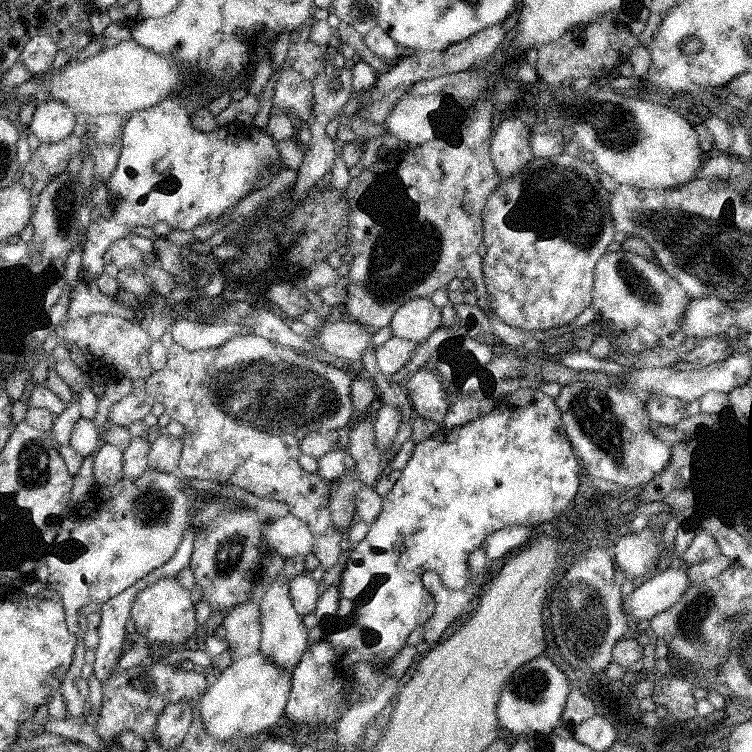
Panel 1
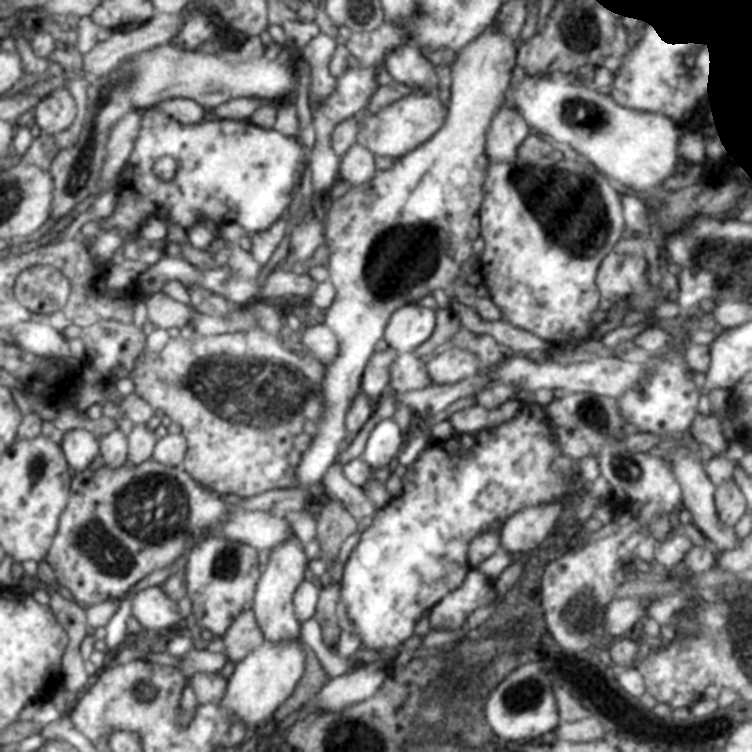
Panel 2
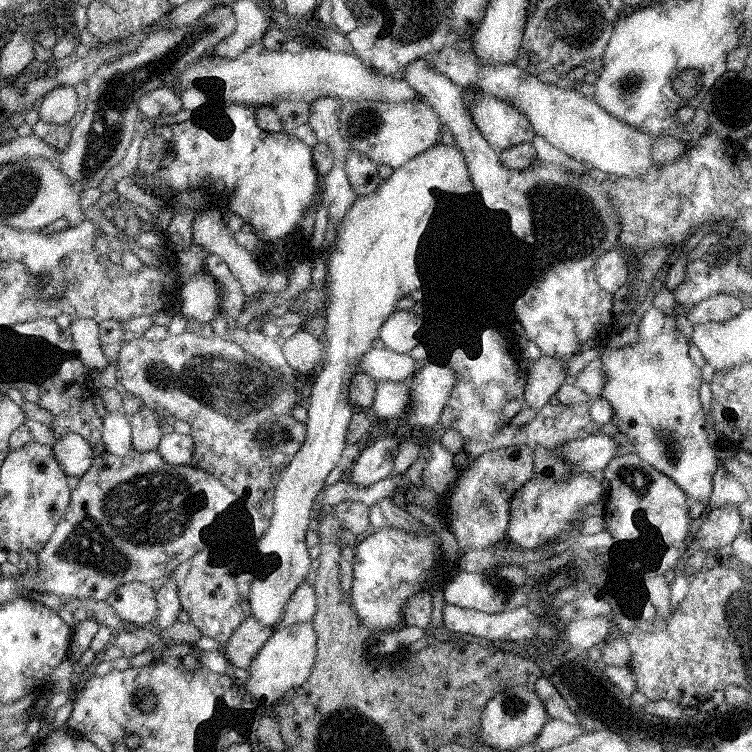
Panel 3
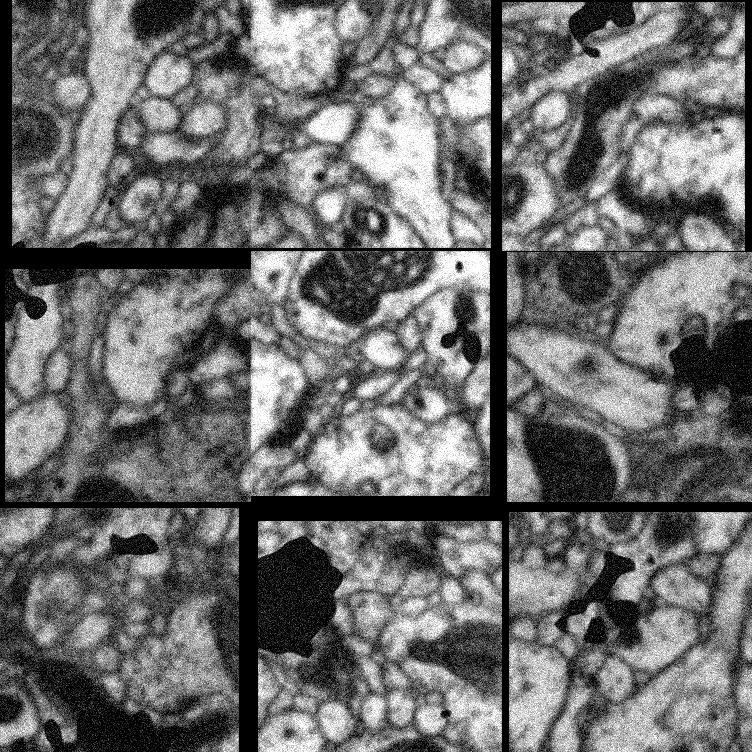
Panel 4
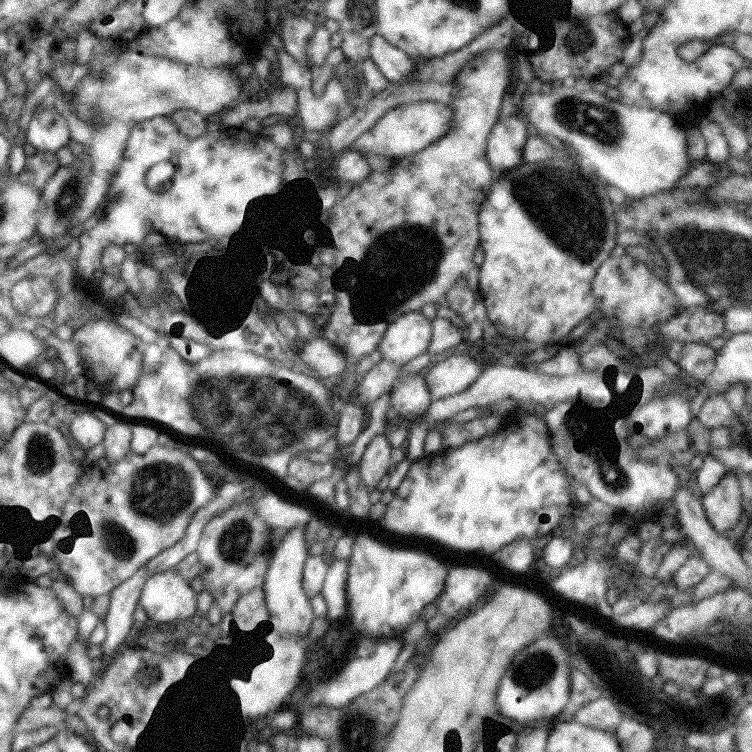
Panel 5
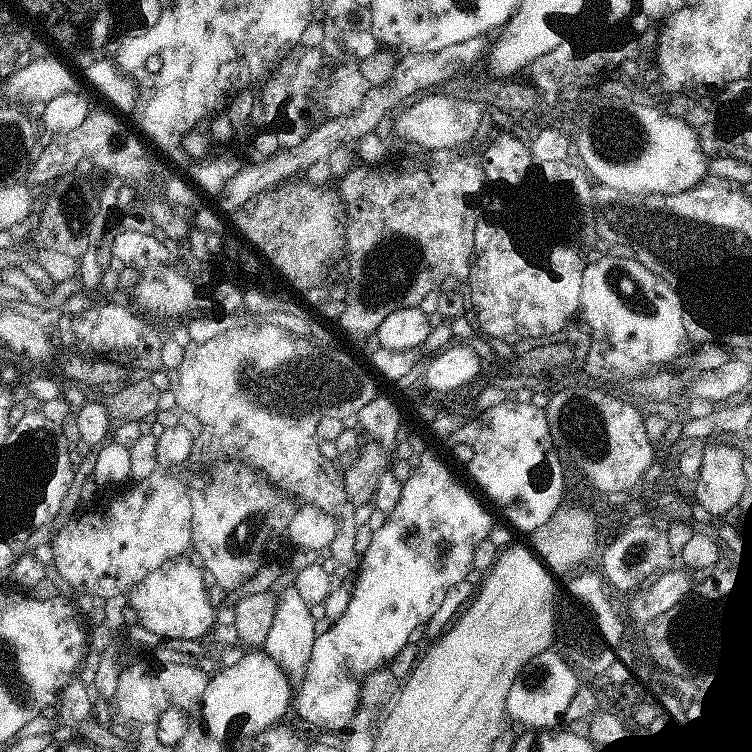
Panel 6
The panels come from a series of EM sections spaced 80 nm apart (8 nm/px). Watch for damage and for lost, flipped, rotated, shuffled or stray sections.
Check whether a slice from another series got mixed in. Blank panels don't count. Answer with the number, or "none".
none

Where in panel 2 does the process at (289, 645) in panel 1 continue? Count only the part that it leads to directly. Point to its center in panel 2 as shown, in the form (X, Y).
(285, 572)

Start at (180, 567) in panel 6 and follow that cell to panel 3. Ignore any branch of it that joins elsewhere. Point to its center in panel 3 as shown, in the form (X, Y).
(137, 602)

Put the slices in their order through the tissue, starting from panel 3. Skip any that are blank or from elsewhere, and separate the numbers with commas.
3, 4, 2, 5, 1, 6

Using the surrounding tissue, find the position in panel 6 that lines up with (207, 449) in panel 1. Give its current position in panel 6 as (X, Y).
(218, 439)

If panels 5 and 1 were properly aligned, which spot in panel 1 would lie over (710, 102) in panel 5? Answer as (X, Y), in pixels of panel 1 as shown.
(711, 99)

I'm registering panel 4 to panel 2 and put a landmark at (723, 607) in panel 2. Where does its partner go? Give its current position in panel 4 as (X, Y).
(210, 613)

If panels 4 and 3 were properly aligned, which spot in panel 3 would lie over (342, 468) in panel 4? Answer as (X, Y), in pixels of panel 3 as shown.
(103, 725)

